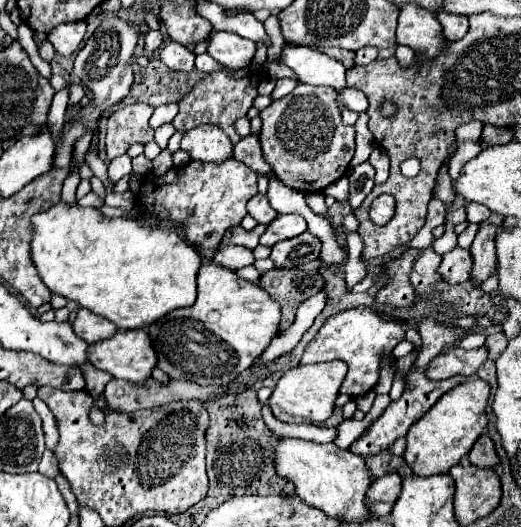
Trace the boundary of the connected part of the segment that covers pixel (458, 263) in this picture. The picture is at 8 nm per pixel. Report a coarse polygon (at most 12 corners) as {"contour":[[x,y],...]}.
{"contour":[[456,246],[442,256],[440,274],[450,284],[468,282],[470,250]]}

